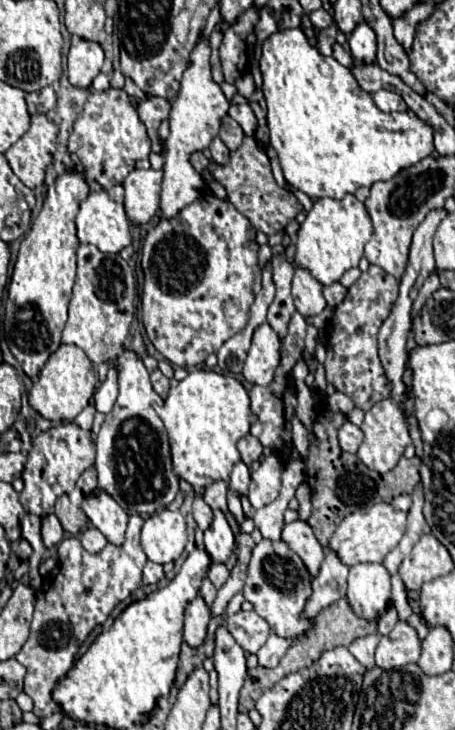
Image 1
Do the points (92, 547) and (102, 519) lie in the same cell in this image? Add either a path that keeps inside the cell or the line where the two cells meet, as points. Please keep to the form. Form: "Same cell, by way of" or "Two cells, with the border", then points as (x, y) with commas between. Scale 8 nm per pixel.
Two cells, with the border (89, 524), (94, 525), (100, 530), (106, 537), (106, 540), (108, 540), (108, 543)

